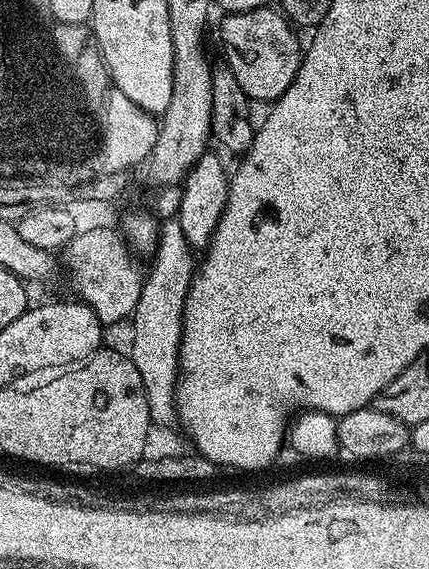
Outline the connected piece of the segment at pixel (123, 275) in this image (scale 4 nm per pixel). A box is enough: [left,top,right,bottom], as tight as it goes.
[64,226,144,327]

